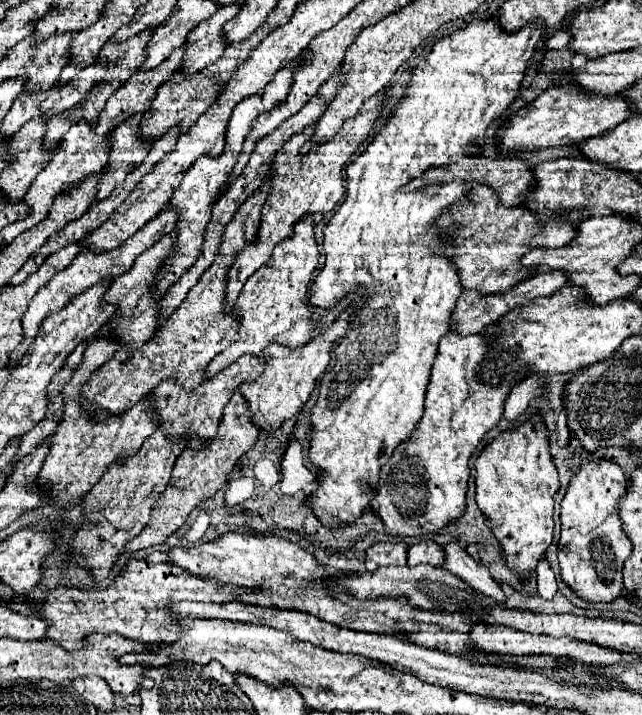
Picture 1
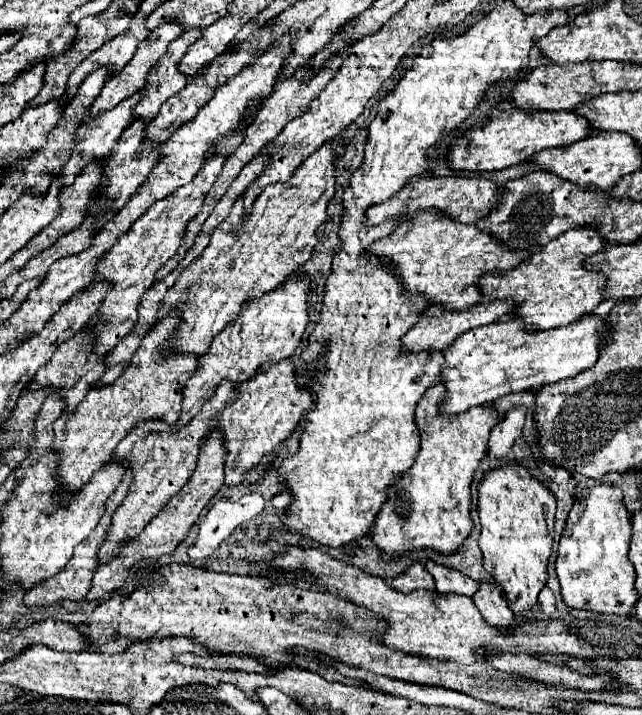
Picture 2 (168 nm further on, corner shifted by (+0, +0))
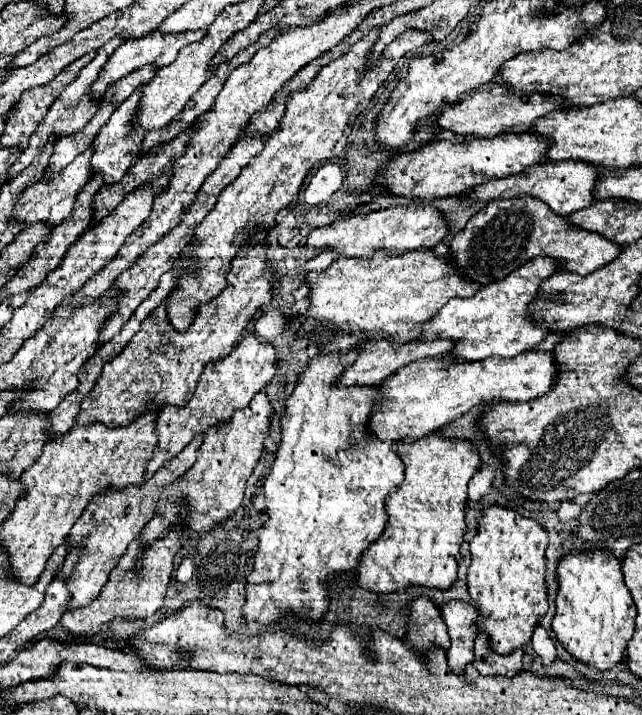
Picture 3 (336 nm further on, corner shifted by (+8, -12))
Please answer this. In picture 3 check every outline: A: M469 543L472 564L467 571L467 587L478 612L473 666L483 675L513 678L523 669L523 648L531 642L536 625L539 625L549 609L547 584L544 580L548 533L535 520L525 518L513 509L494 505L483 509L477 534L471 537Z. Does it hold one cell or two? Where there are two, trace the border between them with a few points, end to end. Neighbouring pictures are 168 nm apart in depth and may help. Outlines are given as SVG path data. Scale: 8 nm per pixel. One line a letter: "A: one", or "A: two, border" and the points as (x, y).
A: two, border (478, 630), (488, 637), (489, 646), (501, 654), (507, 654), (519, 648), (522, 649)

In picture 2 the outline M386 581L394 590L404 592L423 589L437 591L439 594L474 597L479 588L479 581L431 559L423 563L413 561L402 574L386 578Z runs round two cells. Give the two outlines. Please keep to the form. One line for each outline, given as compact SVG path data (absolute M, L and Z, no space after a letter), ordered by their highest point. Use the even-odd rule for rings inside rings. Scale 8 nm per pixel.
M431 559L423 561L423 566L433 576L435 591L439 594L474 597L479 588L479 581L473 580L449 566L437 564Z
M413 561L402 574L392 578L386 578L388 586L394 590L412 592L414 590L435 591L433 576L427 572L423 563Z

